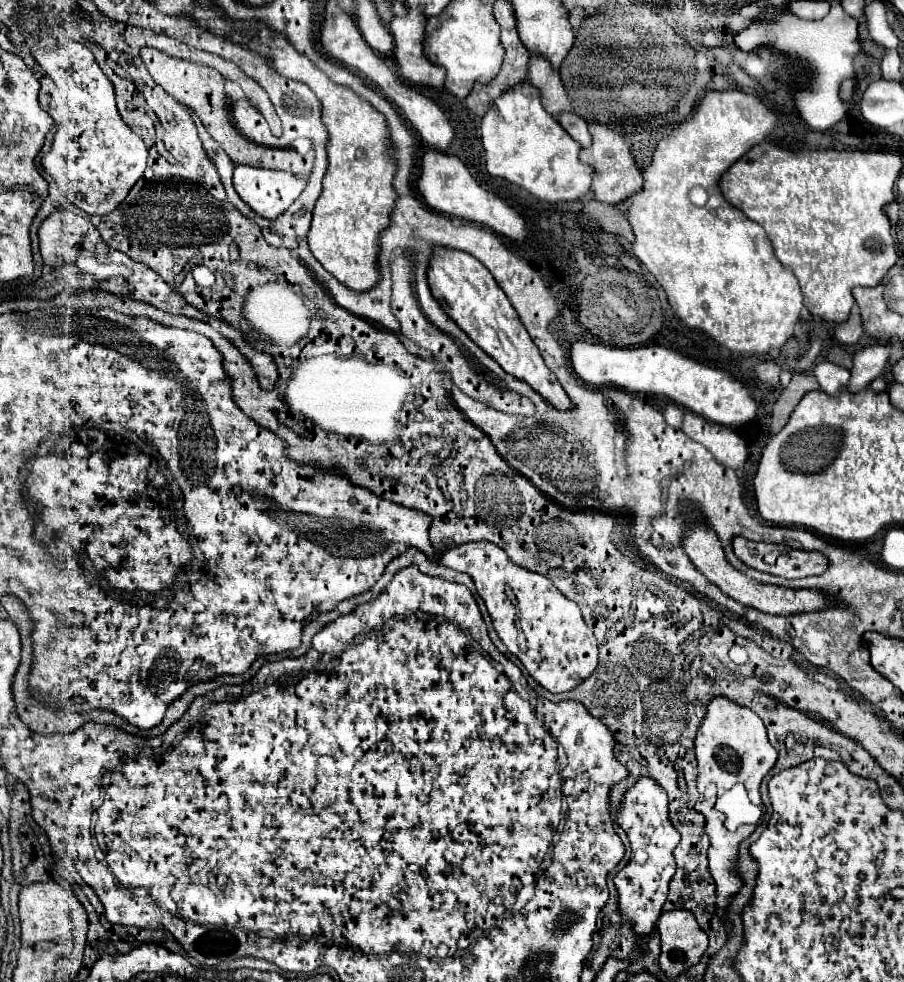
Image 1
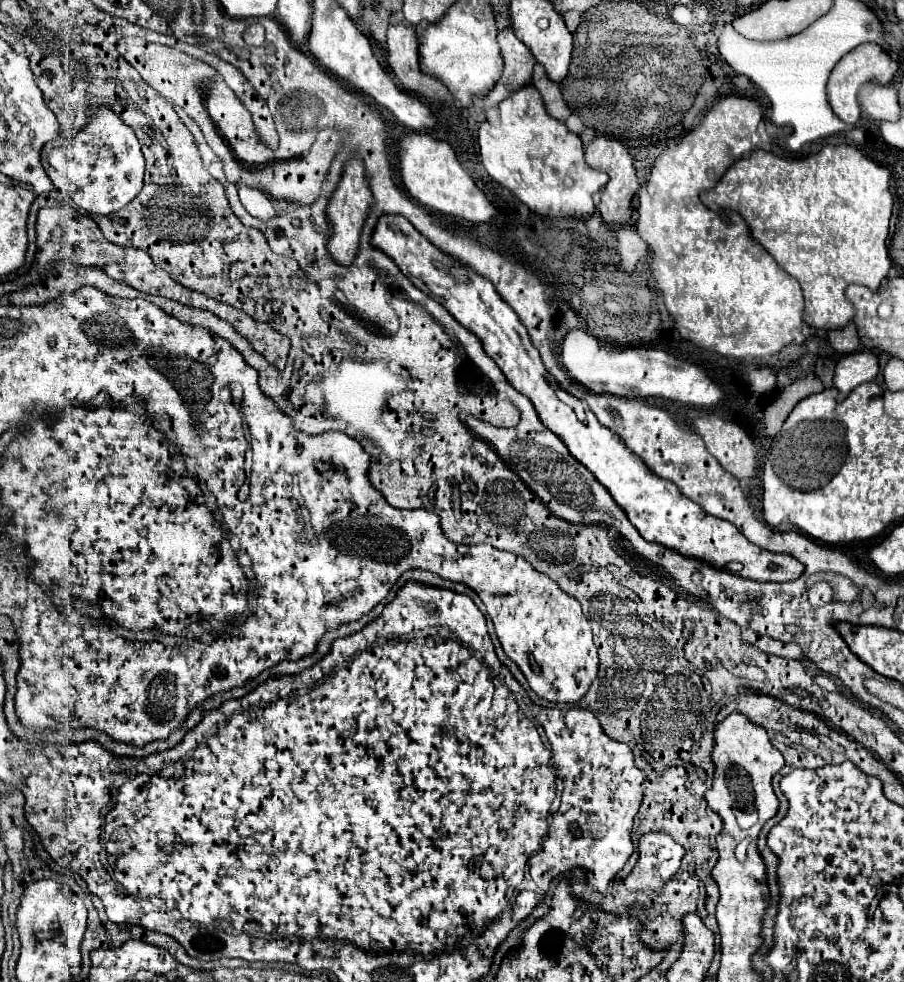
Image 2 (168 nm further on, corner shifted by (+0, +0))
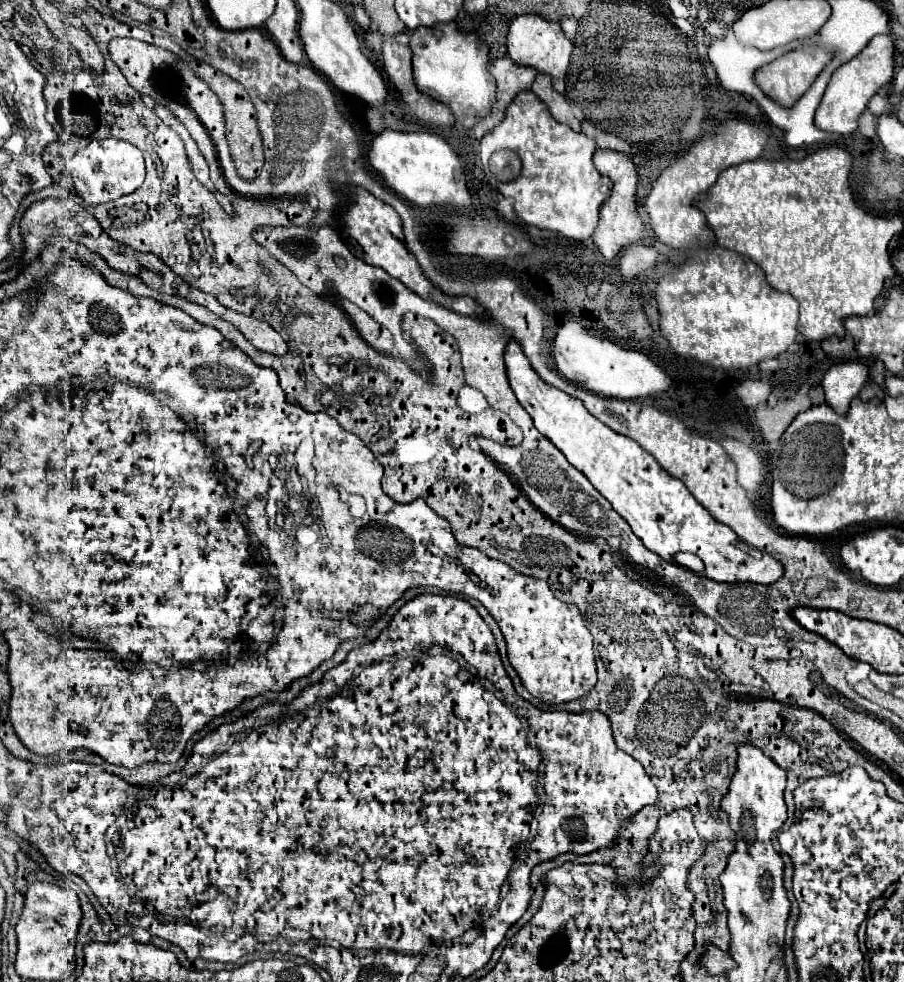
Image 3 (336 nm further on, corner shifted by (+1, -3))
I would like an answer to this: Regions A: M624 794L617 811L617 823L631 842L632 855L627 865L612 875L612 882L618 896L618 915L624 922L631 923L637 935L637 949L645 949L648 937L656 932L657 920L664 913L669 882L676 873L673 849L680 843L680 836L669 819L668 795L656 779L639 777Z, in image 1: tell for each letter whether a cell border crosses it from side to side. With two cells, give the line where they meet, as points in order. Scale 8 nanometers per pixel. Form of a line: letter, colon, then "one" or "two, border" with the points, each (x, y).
A: one

